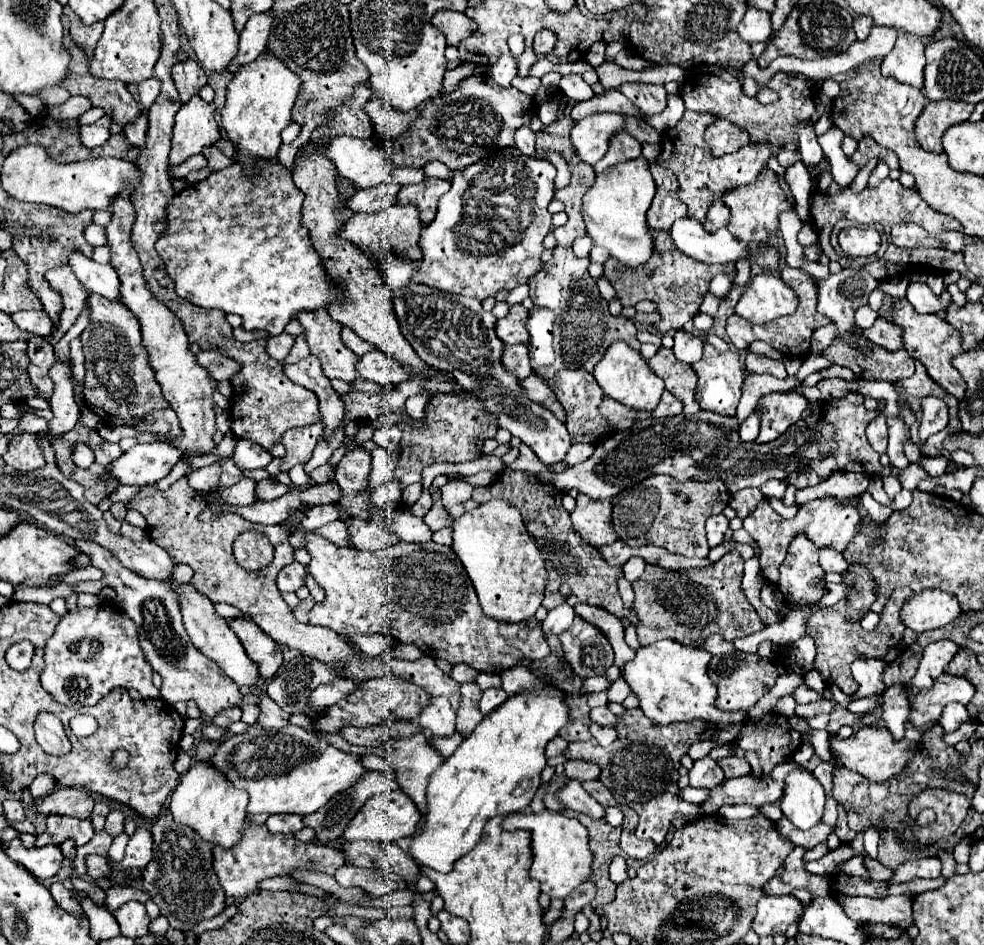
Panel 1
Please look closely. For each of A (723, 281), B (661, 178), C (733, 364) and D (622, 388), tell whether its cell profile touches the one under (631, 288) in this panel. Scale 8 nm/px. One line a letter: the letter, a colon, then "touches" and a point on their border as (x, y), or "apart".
A: touches (710, 281)
B: touches (659, 230)
C: apart
D: apart

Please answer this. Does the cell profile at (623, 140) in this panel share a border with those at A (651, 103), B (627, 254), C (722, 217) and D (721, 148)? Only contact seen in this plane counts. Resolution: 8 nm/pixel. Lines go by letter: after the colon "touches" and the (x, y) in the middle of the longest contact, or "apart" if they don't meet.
A: apart
B: touches (619, 162)
C: apart
D: apart

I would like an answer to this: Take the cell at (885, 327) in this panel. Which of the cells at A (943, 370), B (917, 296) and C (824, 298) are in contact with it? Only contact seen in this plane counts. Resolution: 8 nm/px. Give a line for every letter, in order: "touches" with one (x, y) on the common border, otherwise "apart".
A: touches (899, 329)
B: apart
C: touches (864, 336)

